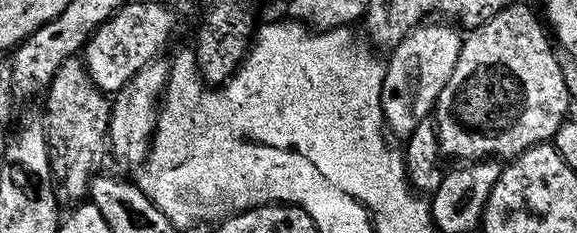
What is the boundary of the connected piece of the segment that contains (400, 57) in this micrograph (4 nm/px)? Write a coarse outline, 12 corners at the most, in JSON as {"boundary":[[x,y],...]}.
{"boundary":[[456,25],[414,26],[385,62],[385,125],[411,135],[455,72]]}

